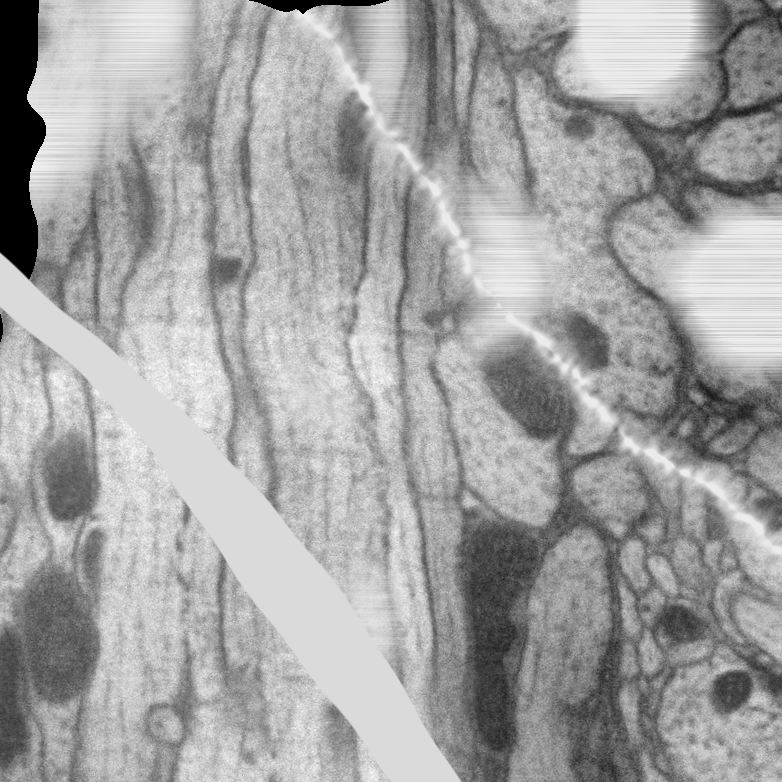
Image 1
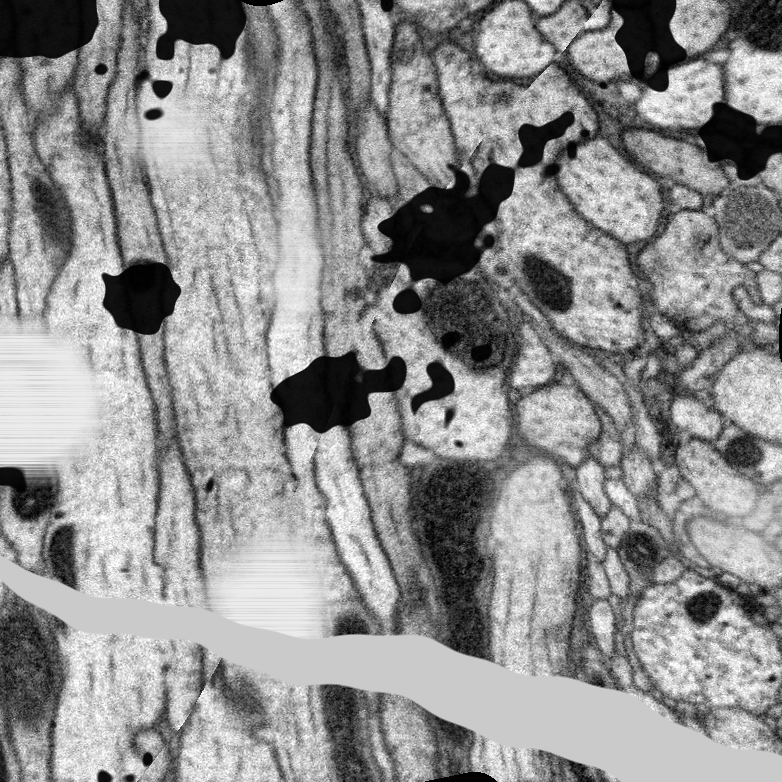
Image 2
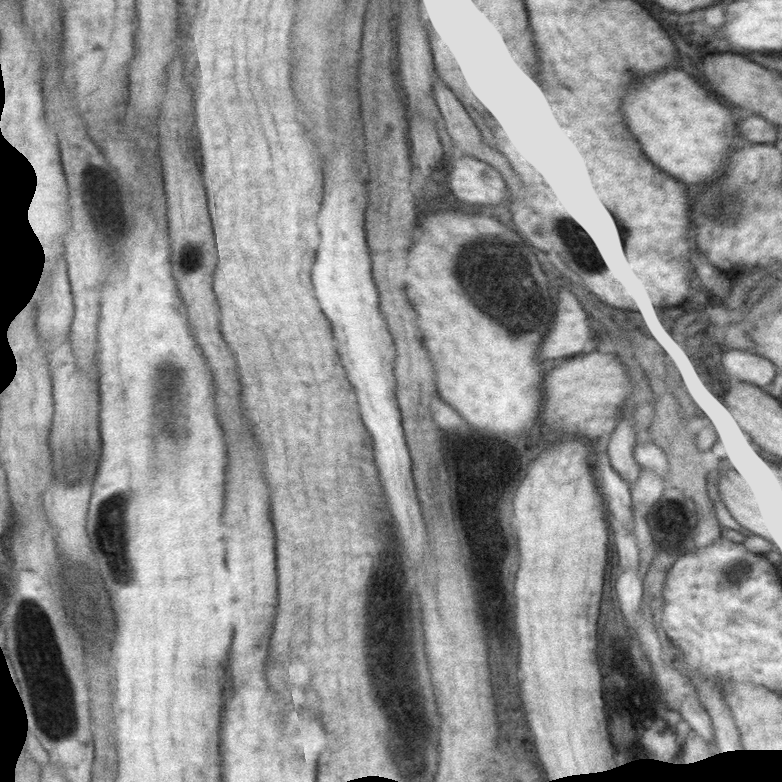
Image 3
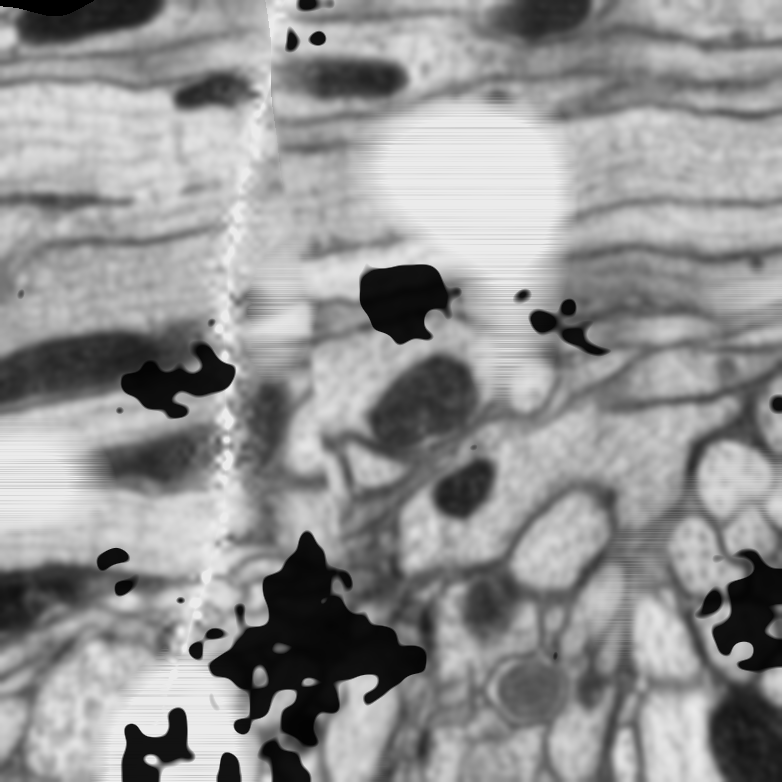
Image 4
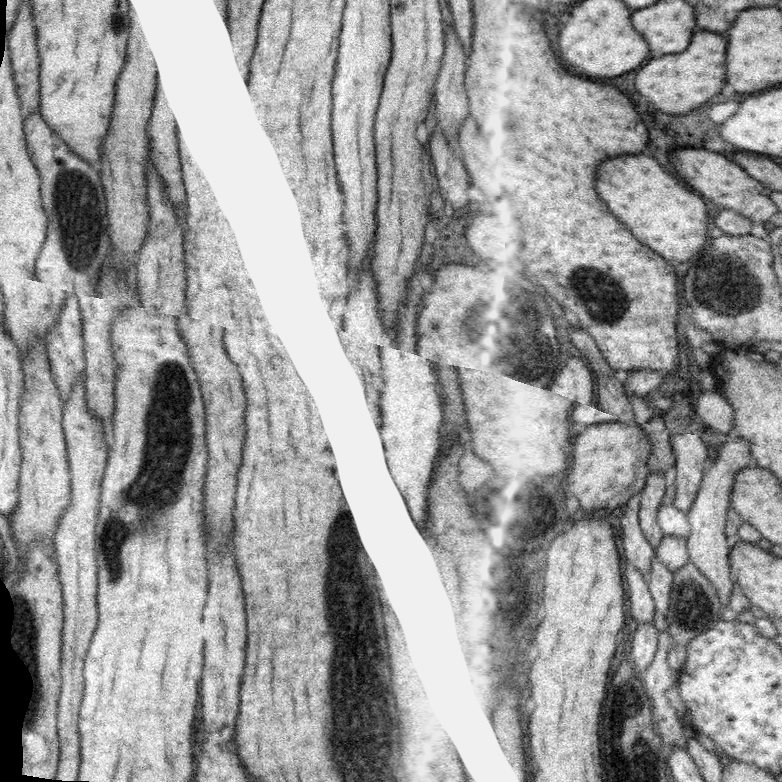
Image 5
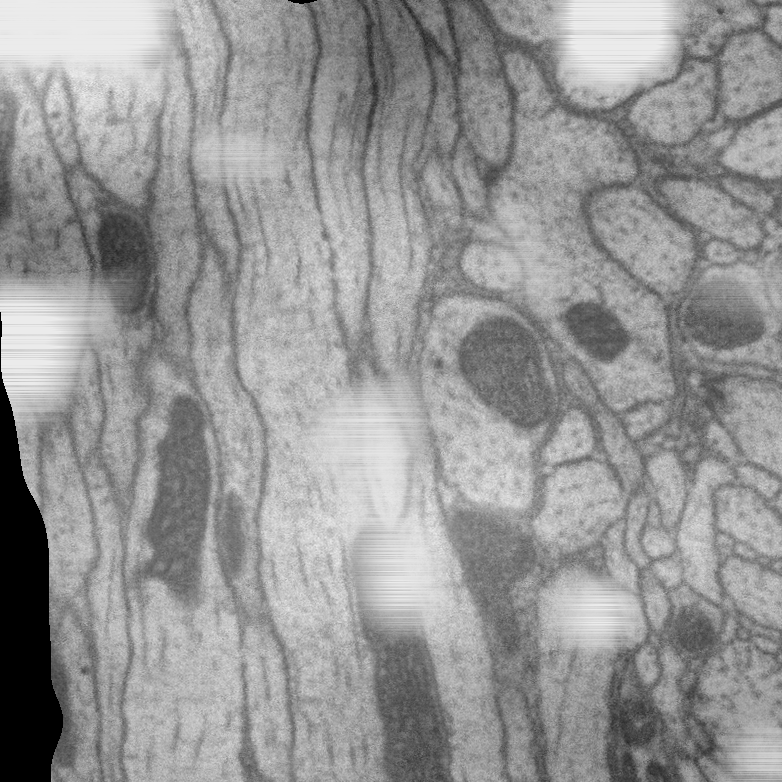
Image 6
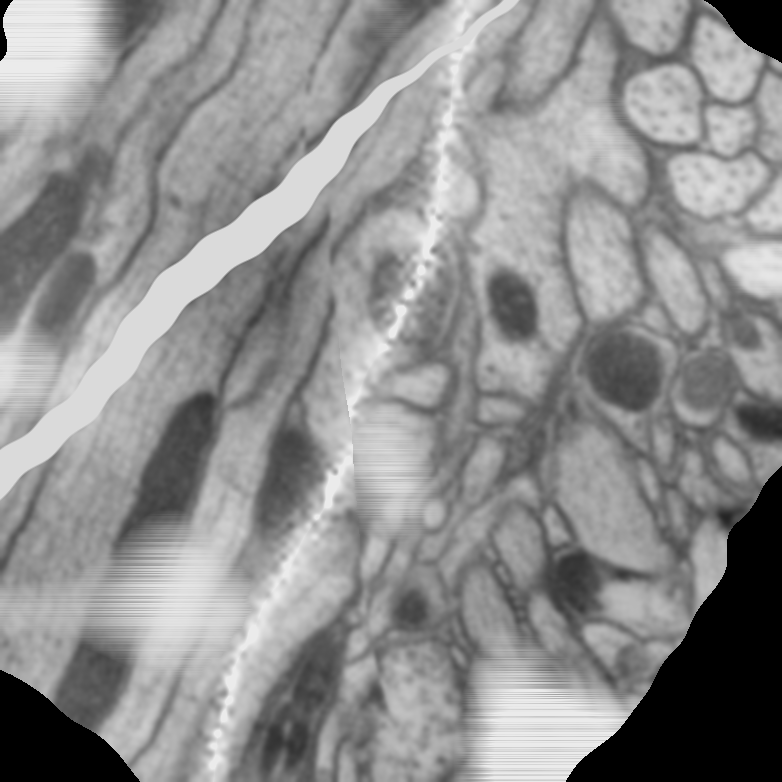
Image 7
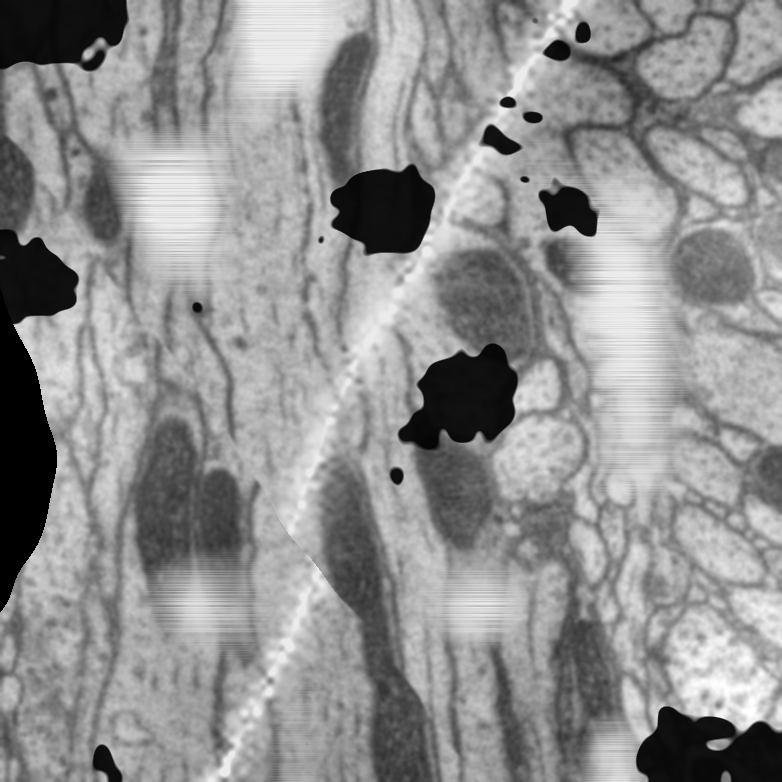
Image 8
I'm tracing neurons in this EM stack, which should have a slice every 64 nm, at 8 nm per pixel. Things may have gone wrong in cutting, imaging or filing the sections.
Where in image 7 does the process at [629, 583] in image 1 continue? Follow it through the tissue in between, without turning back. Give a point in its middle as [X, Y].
[443, 475]

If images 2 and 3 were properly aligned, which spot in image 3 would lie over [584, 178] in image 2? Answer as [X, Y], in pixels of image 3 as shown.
[659, 115]

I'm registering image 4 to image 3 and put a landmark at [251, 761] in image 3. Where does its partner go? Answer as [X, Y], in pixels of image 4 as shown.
[1, 229]

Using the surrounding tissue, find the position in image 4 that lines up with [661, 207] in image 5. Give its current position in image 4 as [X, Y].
[563, 543]

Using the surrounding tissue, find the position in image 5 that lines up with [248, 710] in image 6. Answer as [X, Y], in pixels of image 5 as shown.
[201, 685]

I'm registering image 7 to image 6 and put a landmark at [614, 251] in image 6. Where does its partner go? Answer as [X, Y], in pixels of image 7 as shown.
[573, 259]

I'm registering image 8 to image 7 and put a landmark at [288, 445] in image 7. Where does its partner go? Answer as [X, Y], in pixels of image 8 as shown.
[431, 457]

